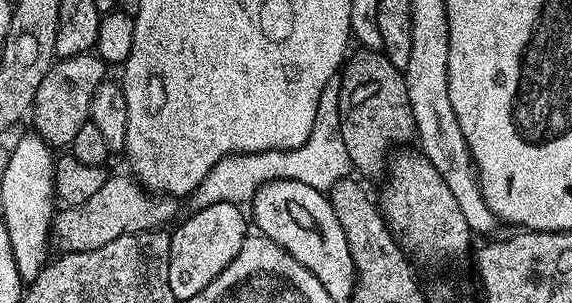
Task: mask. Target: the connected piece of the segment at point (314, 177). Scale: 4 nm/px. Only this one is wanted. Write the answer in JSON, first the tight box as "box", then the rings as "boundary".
{"box":[188,81,352,210],"boundary":[[[330,81],[320,95],[320,103],[316,111],[316,121],[312,123],[312,133],[304,143],[295,149],[273,149],[263,153],[233,153],[208,175],[196,187],[188,198],[191,210],[212,207],[212,203],[232,203],[239,207],[253,201],[254,192],[264,183],[272,183],[280,179],[292,179],[296,183],[306,183],[308,187],[316,187],[328,191],[340,179],[351,176],[352,166],[348,159],[348,151],[344,147],[344,135],[340,135],[340,95],[338,81]]]}

